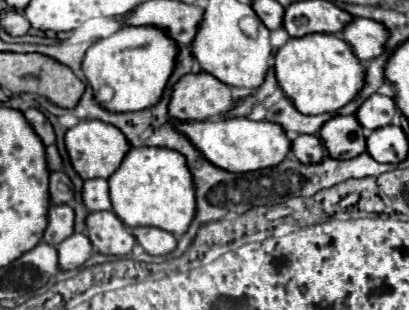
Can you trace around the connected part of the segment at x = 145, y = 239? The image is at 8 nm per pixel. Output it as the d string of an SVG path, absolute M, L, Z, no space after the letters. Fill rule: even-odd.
M134 227L132 235L136 235L138 245L142 245L150 255L166 255L176 247L176 237L156 227Z

